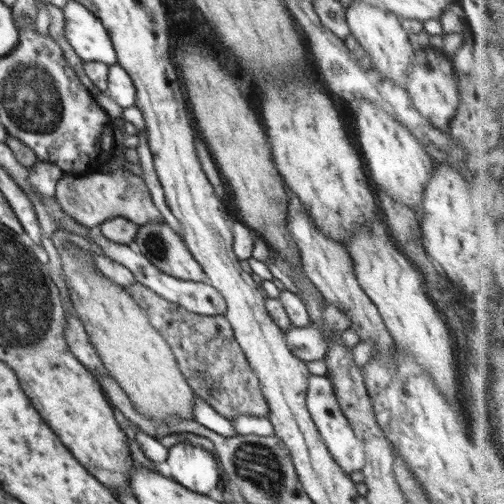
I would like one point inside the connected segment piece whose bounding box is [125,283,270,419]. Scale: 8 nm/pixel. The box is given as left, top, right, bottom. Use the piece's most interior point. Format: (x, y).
(207, 352)

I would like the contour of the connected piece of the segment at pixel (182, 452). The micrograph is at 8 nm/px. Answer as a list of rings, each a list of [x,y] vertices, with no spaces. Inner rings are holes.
[[[176,443],[169,448],[167,459],[170,478],[192,492],[207,495],[218,488],[217,458],[202,447]]]

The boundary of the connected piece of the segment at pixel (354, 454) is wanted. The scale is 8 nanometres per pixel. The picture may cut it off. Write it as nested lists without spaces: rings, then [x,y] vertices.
[[[309,373],[306,406],[310,411],[314,424],[319,430],[321,439],[324,441],[326,448],[331,452],[336,464],[339,464],[340,468],[347,475],[362,470],[365,465],[364,445],[358,440],[350,423],[341,411],[332,382],[330,382],[328,377]]]

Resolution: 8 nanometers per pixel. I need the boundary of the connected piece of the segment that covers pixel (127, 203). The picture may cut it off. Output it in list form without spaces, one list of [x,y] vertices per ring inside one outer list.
[[[125,168],[106,174],[98,172],[82,177],[64,174],[56,184],[54,197],[66,214],[88,228],[98,229],[99,225],[112,217],[127,218],[138,226],[164,222],[144,180]]]

